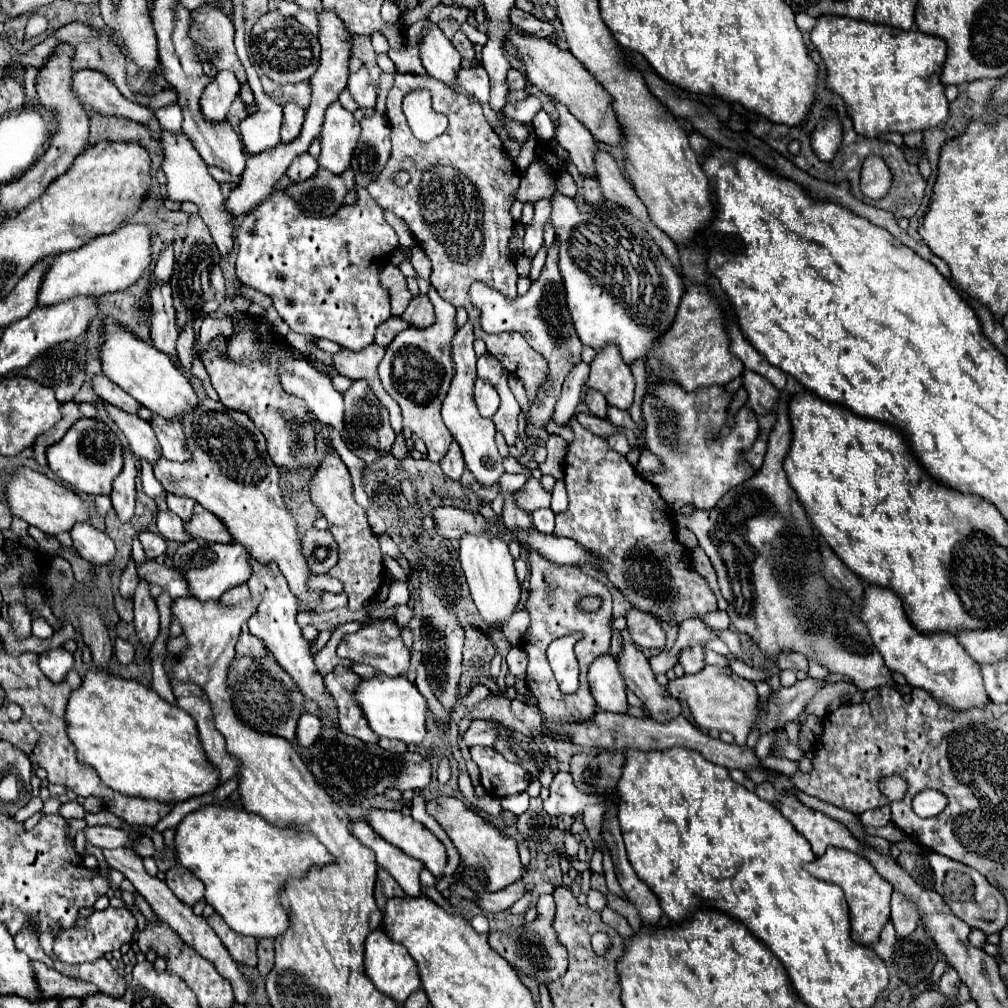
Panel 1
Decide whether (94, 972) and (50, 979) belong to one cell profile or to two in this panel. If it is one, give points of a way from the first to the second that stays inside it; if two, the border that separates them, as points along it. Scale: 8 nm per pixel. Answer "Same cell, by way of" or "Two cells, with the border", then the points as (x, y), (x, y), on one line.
Two cells, with the border (55, 967), (57, 971), (60, 971), (62, 974), (64, 974), (64, 976), (68, 976), (68, 978), (94, 983), (99, 988), (99, 992)

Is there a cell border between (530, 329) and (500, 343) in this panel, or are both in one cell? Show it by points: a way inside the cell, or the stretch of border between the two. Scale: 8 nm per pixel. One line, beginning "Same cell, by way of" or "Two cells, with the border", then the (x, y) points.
Two cells, with the border (478, 320), (484, 332), (488, 334), (499, 334), (500, 332), (511, 330), (520, 332), (528, 341), (528, 344), (540, 356), (545, 358), (547, 365)

